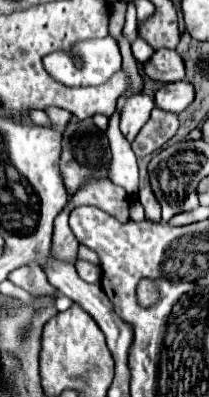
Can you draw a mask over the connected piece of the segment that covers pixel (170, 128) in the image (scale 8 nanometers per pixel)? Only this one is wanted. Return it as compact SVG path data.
M154 108L150 114L150 120L142 126L138 136L134 138L134 154L136 156L148 156L160 146L164 146L178 130L178 116L172 112L164 112L160 108Z

